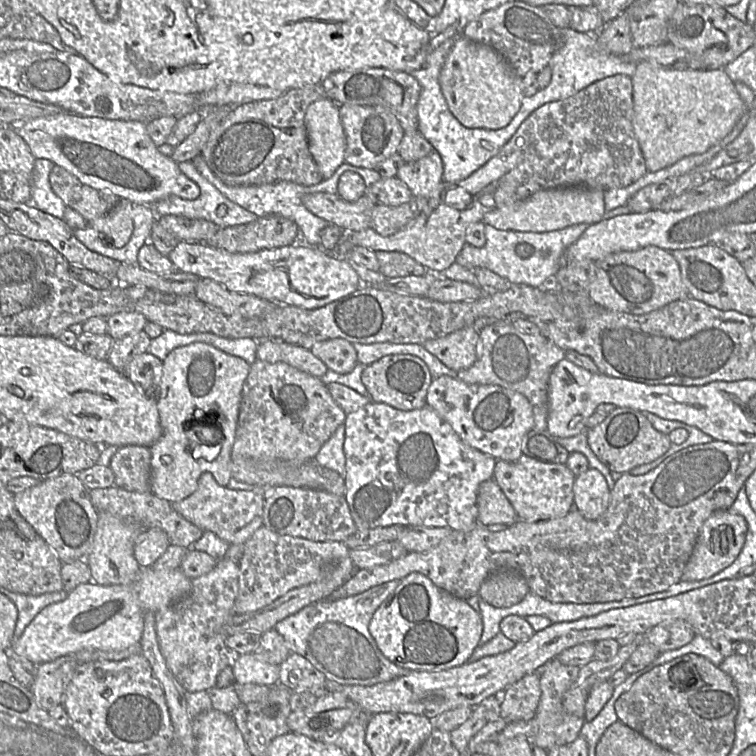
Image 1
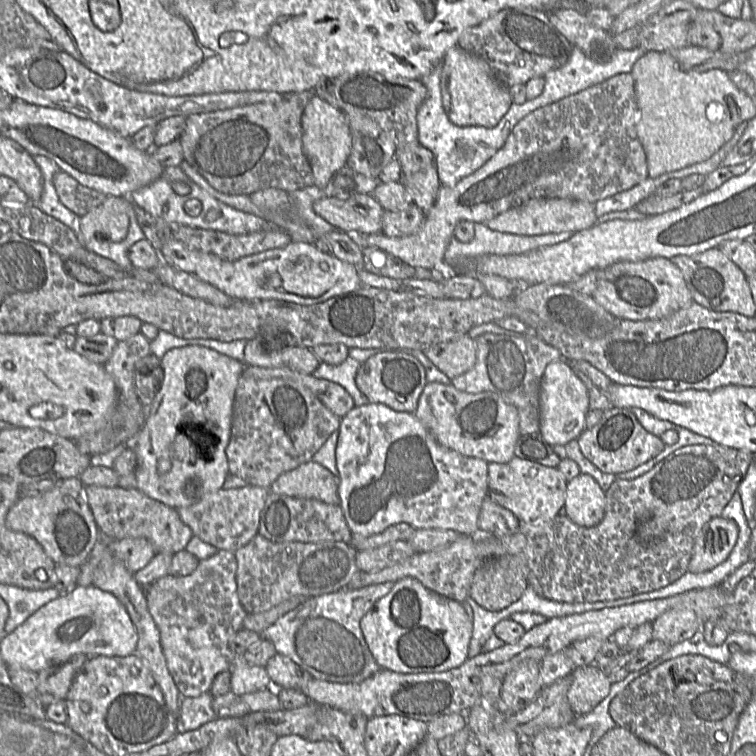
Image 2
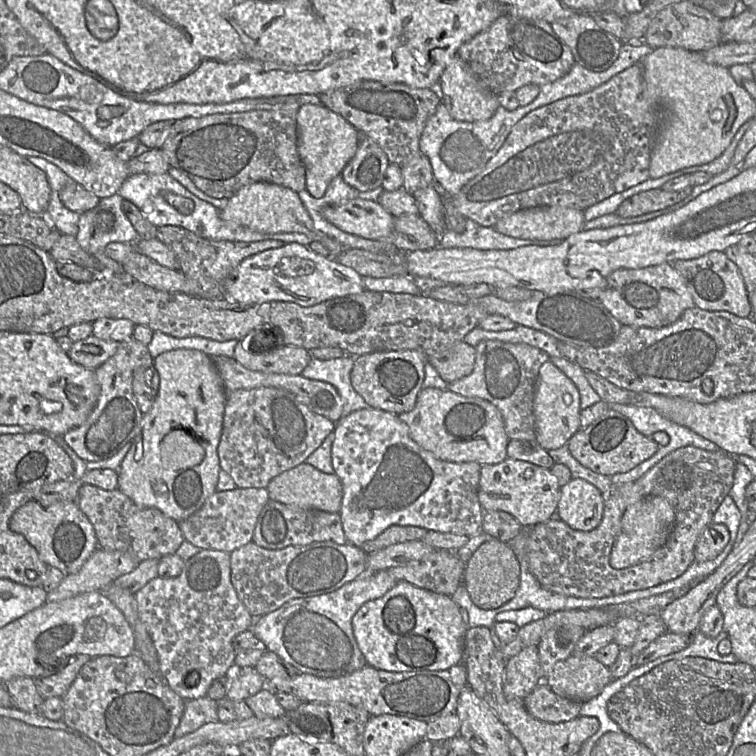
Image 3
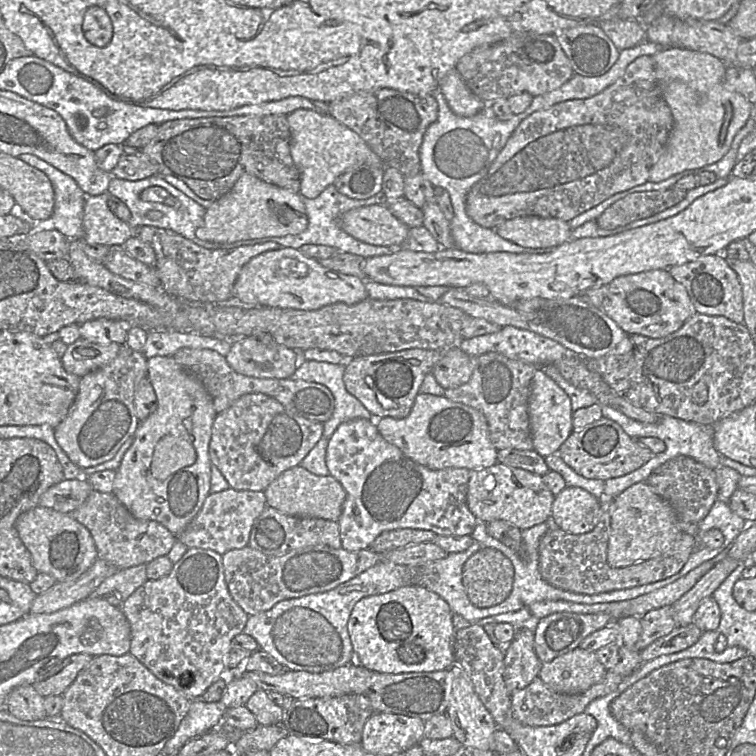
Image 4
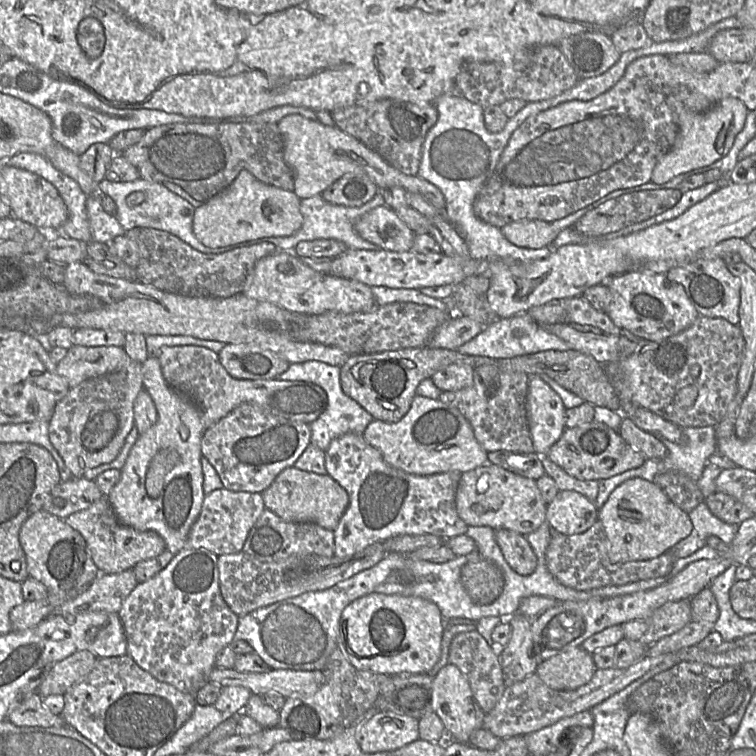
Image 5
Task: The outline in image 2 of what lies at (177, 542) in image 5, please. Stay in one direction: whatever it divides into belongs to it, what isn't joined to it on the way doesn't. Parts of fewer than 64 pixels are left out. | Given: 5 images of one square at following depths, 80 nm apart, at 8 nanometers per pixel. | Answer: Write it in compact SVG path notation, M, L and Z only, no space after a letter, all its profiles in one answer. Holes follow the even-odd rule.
M197 345L168 350L160 359L160 365L164 372L161 388L153 403L146 408L145 420L132 442L132 449L137 456L136 488L154 500L179 509L196 504L205 495L221 489L225 478L229 474L226 448L231 436L233 402L239 379L246 365L239 360ZM183 429L190 429L200 435L199 443L203 448L206 448L205 459L200 458L194 464L188 464L173 456L172 443L178 430L183 434L189 432L185 432Z

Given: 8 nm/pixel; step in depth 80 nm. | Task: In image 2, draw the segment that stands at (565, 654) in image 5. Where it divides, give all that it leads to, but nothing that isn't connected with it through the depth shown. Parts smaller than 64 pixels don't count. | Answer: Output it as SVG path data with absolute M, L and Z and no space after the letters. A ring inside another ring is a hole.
M596 664L575 667L567 691L568 702L576 717L591 712L608 694L608 674Z

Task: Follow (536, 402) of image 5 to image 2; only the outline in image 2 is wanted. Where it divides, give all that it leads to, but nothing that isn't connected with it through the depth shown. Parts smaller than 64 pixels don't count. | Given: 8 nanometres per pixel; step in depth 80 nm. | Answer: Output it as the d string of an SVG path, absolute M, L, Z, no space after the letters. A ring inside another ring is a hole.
M566 360L551 362L545 368L540 384L540 435L550 445L565 445L585 430L589 395L585 384Z

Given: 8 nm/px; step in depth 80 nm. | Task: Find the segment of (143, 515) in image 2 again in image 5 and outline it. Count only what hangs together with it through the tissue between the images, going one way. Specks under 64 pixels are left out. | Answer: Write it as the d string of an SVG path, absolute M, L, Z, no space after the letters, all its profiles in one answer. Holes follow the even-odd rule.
M106 495L90 507L70 514L64 521L83 536L91 558L100 573L116 573L132 569L142 560L156 558L166 548L163 538L158 533L138 531L121 524Z

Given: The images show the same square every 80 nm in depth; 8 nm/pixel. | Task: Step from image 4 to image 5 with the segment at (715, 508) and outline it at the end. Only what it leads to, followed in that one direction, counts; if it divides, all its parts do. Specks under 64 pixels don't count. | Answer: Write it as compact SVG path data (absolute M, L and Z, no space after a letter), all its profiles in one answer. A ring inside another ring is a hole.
M703 502L690 511L688 516L693 525L691 533L667 551L676 559L687 557L707 545L709 536L717 536L730 545L738 530L738 525L723 522L714 516Z

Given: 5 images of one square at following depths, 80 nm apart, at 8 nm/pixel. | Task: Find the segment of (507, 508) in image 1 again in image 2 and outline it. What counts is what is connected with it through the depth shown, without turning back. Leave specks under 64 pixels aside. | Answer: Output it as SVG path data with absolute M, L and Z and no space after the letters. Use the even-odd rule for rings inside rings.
M487 495L479 515L479 528L496 538L514 534L521 526L519 519L508 509L495 503Z

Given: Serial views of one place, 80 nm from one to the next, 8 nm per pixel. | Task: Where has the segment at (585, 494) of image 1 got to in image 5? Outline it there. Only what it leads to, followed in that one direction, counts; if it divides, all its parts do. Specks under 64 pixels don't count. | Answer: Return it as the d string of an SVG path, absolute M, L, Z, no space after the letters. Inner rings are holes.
M559 491L547 504L546 521L557 533L580 534L588 530L597 520L598 509L594 502L576 491Z

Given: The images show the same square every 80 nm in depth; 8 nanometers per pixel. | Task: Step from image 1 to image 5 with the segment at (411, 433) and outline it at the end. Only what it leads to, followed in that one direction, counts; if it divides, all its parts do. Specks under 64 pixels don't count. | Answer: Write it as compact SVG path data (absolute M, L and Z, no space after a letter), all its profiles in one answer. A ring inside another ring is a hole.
M347 433L333 439L325 451L327 474L338 482L348 493L349 503L334 532L334 555L349 557L361 552L375 542L383 542L399 535L432 534L443 540L465 534L468 525L459 517L456 510L456 490L461 472L449 471L428 476L407 473L389 465L381 452L371 446L362 434Z

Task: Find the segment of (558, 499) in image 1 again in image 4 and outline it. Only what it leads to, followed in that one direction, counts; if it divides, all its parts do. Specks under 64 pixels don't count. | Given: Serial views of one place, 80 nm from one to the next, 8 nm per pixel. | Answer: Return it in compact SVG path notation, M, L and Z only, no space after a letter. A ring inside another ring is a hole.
M499 462L488 468L473 470L468 483L467 505L479 522L502 520L520 530L548 521L554 498L541 476Z

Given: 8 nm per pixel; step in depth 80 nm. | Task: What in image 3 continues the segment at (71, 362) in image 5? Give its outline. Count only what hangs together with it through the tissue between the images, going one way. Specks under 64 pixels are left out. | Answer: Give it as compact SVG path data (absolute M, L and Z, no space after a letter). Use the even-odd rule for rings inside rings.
M91 334L74 342L67 353L74 363L94 370L115 354L118 345L119 342L102 340Z

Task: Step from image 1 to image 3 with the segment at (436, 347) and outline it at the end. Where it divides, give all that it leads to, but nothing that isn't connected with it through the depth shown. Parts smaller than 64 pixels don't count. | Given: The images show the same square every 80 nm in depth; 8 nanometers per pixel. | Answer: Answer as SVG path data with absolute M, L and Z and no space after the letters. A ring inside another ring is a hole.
M462 340L443 351L428 354L427 357L440 377L451 384L472 373L476 348Z

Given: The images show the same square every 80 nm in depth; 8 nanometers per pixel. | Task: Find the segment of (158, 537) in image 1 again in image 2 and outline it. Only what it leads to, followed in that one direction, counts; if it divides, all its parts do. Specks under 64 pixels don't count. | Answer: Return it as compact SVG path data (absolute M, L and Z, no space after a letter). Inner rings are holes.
M125 538L111 541L110 551L132 573L146 566L156 555L152 544L146 538Z

